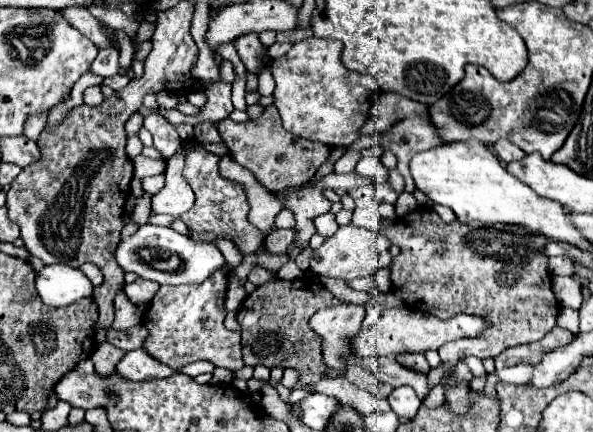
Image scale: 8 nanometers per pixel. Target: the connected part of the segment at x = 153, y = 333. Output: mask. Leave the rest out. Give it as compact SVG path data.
M227 266L217 270L211 280L199 286L163 286L149 302L145 314L145 328L149 336L143 342L143 350L157 358L161 364L181 370L197 360L209 360L215 366L237 372L243 368L241 358L241 334L225 328L225 288L227 288Z

